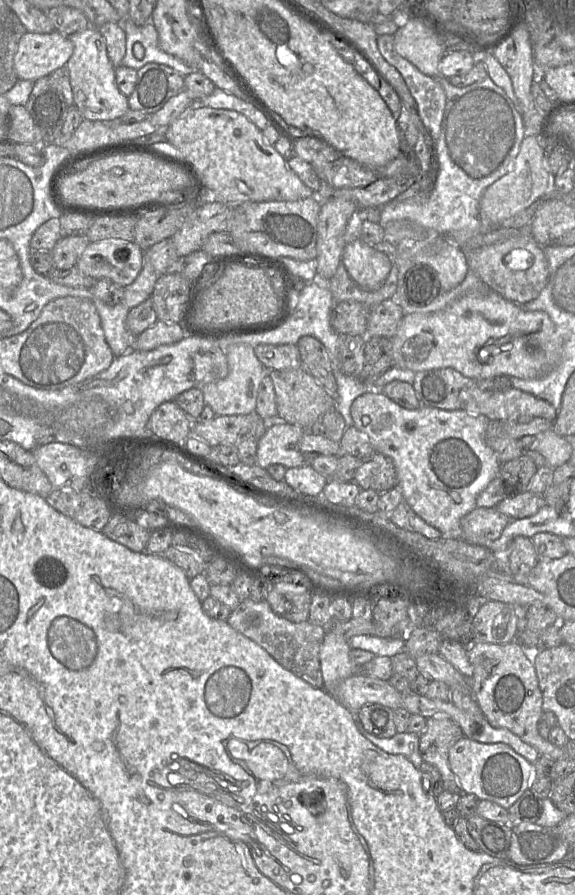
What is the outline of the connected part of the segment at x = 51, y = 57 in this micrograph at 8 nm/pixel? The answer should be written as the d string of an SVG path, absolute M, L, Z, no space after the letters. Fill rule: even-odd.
M54 30L48 34L26 32L14 55L18 79L35 81L67 64L74 46L68 36Z

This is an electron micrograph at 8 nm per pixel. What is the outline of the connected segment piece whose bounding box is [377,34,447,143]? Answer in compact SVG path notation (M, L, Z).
M378 36L377 46L382 56L402 75L417 104L420 119L433 140L441 133L441 125L446 107L446 95L434 77L423 74L414 64L402 57L394 48L394 36Z

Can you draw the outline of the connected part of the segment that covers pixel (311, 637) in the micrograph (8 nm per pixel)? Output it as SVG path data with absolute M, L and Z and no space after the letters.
M251 598L241 601L226 622L265 649L286 670L314 688L324 688L319 654L326 627L313 624L309 620L291 622L278 616L267 600L255 602Z

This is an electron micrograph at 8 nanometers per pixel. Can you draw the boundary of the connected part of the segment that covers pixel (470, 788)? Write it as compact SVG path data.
M465 736L450 748L448 761L461 794L474 794L479 800L492 801L507 810L528 790L534 774L534 764L509 745L481 743Z

